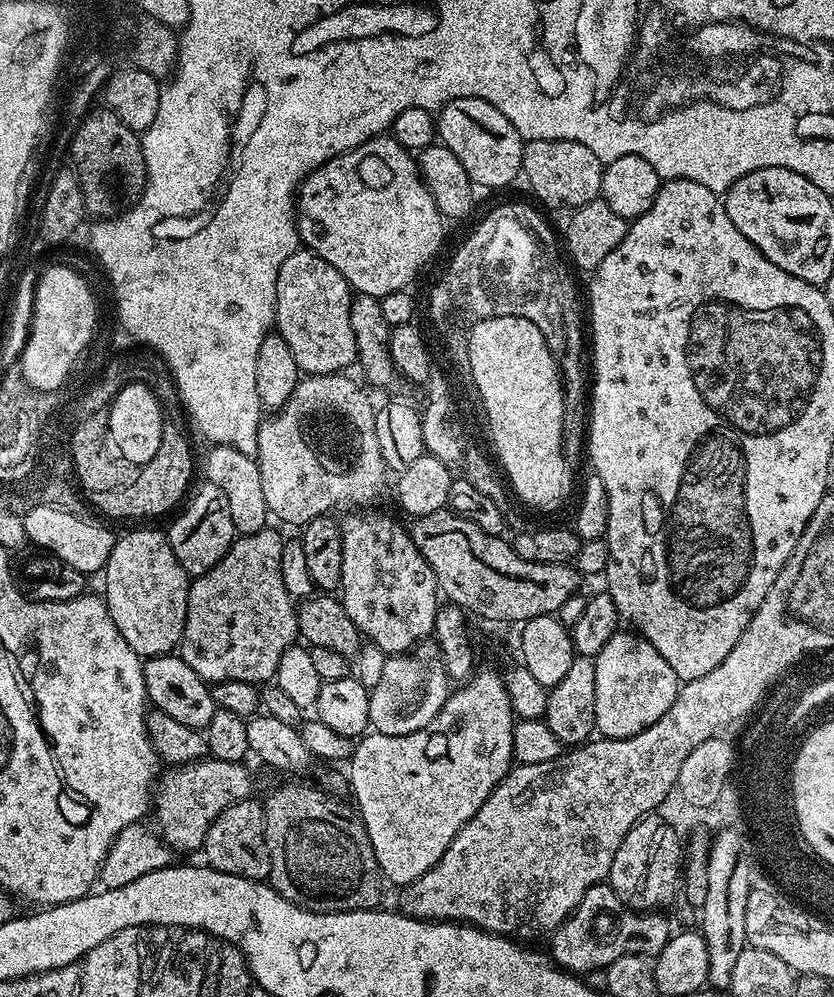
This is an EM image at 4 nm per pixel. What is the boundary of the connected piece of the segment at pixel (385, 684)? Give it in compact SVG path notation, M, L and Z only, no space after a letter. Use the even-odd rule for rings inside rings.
M429 638L407 654L392 654L382 666L378 686L370 689L370 718L372 732L387 736L405 736L422 730L442 710L450 695L450 679L444 658L435 639ZM449 686L449 688L448 688Z

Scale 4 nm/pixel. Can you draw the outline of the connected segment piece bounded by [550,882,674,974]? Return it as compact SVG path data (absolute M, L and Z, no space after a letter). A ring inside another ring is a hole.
M608 883L595 884L590 886L590 890L586 890L586 894L582 898L580 905L572 911L568 919L562 921L551 933L552 948L550 947L550 955L565 972L573 974L585 974L584 972L592 972L603 970L612 964L620 956L629 954L643 954L645 957L654 958L662 950L662 946L666 946L666 942L674 935L674 928L668 925L668 920L659 911L653 910L643 914L637 914L631 910L625 911L624 917L620 920L620 925L616 928L616 936L612 936L609 940L596 940L596 936L592 933L592 923L596 920L599 912L608 912L611 908L619 909L621 902L614 894L614 890Z

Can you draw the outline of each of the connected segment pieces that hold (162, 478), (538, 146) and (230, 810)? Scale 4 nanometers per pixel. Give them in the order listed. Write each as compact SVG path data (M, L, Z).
M172 408L172 424L168 424L168 436L162 436L162 446L158 446L158 454L154 454L150 462L143 464L133 479L123 488L94 496L101 517L109 516L104 518L112 521L140 520L143 516L164 516L168 511L171 513L189 495L193 487L192 447L194 444L191 439L180 440L180 424L184 420L176 420L176 410L177 408Z
M530 140L525 143L522 154L522 176L528 179L532 192L544 204L552 208L568 208L575 210L581 208L586 202L597 199L600 196L602 186L602 174L604 164L593 152L582 146L582 142L570 142L569 140Z
M249 798L247 800L239 800L236 804L230 805L226 810L222 810L222 814L218 814L218 818L214 818L214 822L206 834L202 855L208 859L205 860L207 867L214 870L225 872L238 878L246 878L247 880L267 881L270 874L270 850L266 846L263 803L259 799Z

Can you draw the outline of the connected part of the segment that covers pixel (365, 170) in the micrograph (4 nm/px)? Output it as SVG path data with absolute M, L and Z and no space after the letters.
M381 134L373 140L367 140L365 144L360 144L356 148L352 148L349 152L338 154L334 158L330 158L330 162L326 162L322 166L318 166L309 176L300 184L300 191L296 198L296 231L300 234L300 243L307 251L318 254L326 262L330 262L330 266L334 266L334 270L338 270L338 274L342 274L342 278L346 278L346 282L352 287L353 293L370 294L371 296L385 296L386 294L394 294L399 291L399 287L404 281L412 276L413 272L424 260L428 259L436 248L437 240L446 238L446 217L438 210L438 206L434 202L434 198L430 194L430 190L424 184L424 178L420 175L420 165L417 157L408 149L404 148L397 140L393 140L391 135Z

